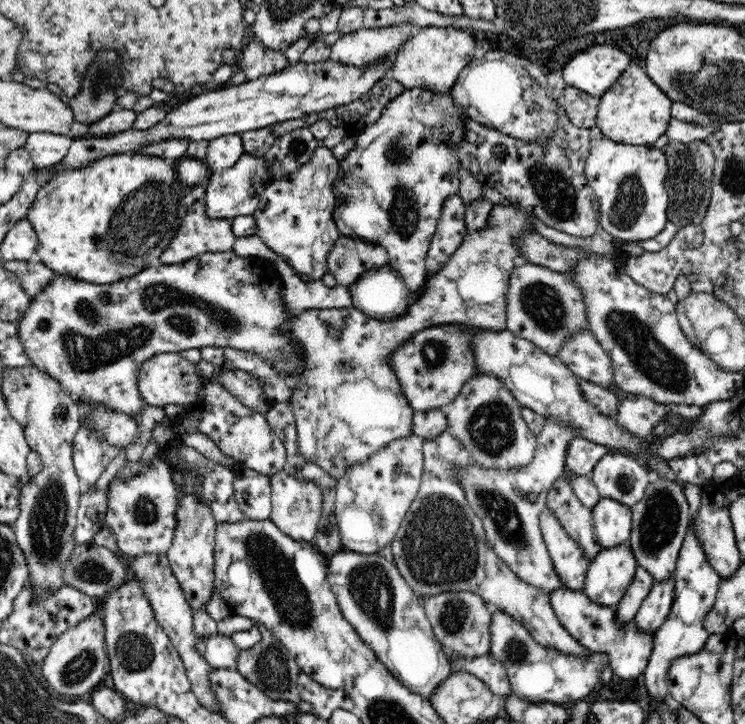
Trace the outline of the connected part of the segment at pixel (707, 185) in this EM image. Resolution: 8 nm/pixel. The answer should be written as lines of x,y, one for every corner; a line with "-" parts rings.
669,140
660,151
668,161
668,174
664,178
664,189
668,193
666,216
678,228
696,227
705,217
711,200
711,180
715,167
712,147
706,140
692,140
688,144

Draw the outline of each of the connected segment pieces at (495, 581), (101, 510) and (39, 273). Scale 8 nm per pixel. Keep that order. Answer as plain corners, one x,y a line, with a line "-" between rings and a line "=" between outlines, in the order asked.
445,431
434,439
422,439
422,449
424,466
419,491
390,544
392,562
414,593
424,598
446,591
473,592
492,609
521,622
538,644
574,656
588,656
590,651
572,639
556,619
548,592
524,582
488,545
482,521
470,509
461,486
452,476
452,468
472,462
461,440
=
87,489
83,490
80,507
77,509
77,525
73,536
77,544
92,541
92,538
98,533
98,530
105,526
104,514
106,514
107,490
98,490
98,492
90,492
90,494
87,494
=
13,260
3,261
2,265
6,270
19,276
24,290
31,298
54,278
54,271
42,262
33,264
30,261

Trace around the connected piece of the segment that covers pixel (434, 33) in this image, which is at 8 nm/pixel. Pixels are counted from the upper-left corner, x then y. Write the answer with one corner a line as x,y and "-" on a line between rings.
453,26
419,27
397,50
389,75
402,84
405,90
424,88
438,93
449,93
456,84
460,71
475,58
476,46
472,31

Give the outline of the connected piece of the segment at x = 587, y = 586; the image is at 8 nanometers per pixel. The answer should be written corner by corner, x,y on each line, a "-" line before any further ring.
627,543
602,549
591,560
581,590
598,605
616,607
637,568
637,559

